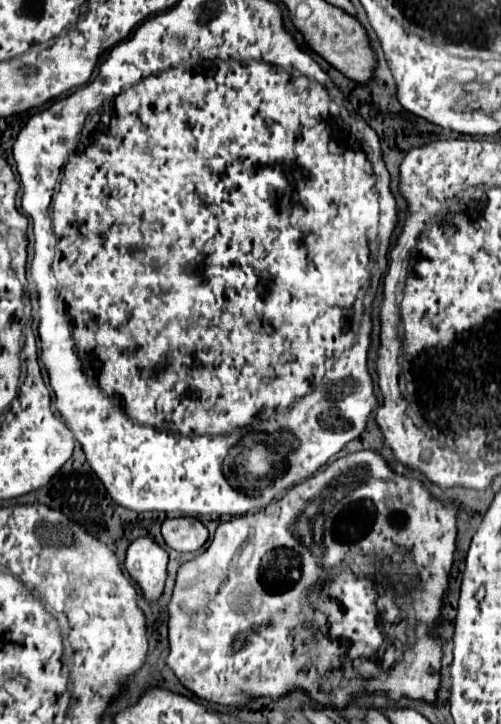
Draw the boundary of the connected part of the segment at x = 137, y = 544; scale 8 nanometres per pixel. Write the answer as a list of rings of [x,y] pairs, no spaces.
[[[137,538],[127,548],[125,568],[145,590],[149,600],[157,600],[167,578],[167,552],[151,538]]]

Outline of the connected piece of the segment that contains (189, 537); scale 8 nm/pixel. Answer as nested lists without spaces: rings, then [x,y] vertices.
[[[167,518],[161,526],[163,540],[177,552],[197,552],[207,540],[207,528],[199,518]]]

